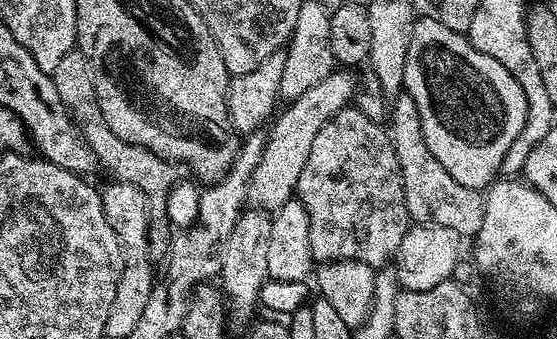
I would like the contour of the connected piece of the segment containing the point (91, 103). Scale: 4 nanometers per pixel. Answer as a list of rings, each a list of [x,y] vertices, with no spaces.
[[[73,50],[61,58],[57,70],[51,73],[51,81],[57,86],[57,94],[61,94],[61,102],[65,102],[67,112],[83,135],[83,141],[91,150],[94,163],[103,168],[111,178],[121,182],[129,182],[137,186],[147,195],[147,211],[149,213],[149,227],[147,238],[149,248],[159,254],[166,253],[169,243],[169,221],[167,219],[167,194],[171,187],[179,183],[181,179],[180,169],[170,160],[163,160],[157,154],[153,154],[148,148],[142,148],[136,144],[125,142],[125,138],[117,138],[113,130],[109,130],[109,122],[105,122],[105,114],[101,114],[101,106],[97,102],[97,90],[95,89],[95,75],[91,59],[84,52]]]

